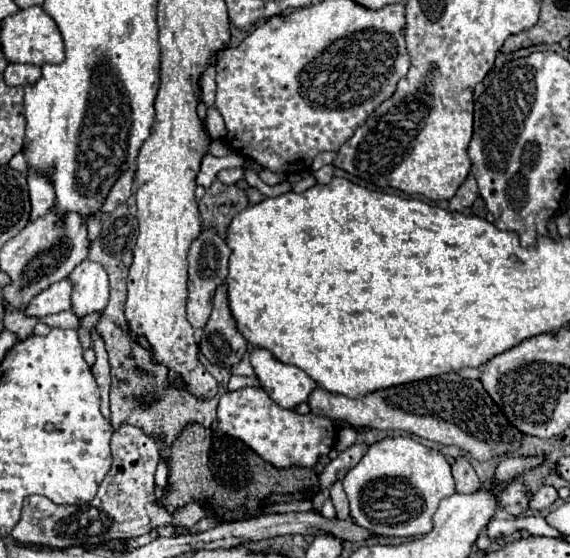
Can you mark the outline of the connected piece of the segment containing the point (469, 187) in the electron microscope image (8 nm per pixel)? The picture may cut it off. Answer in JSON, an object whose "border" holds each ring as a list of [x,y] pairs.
{"border":[[[468,174],[468,178],[464,180],[464,184],[458,188],[456,196],[450,200],[450,210],[452,212],[464,212],[466,208],[472,206],[472,202],[478,198],[478,186],[472,174]]]}

